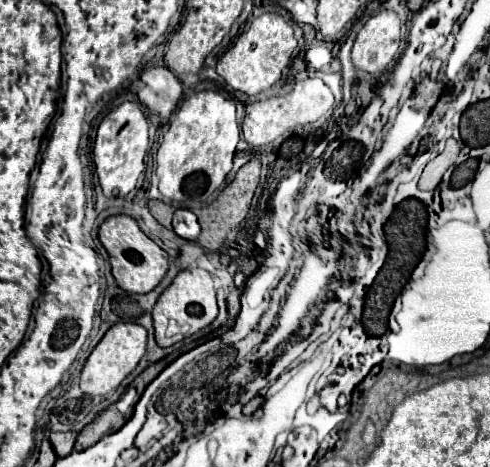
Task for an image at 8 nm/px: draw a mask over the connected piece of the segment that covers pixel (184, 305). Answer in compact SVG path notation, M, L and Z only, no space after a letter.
M187 268L181 270L175 280L171 282L171 286L159 296L155 308L153 308L153 322L155 322L155 338L159 346L173 346L175 342L179 342L183 336L167 336L165 330L169 326L169 320L175 320L179 324L189 324L189 334L199 332L201 328L209 326L215 318L217 318L217 298L215 298L215 286L213 286L213 278L209 276L207 270L201 268Z

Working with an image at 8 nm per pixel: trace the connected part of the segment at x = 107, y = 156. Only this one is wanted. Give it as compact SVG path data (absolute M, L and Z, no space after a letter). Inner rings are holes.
M123 102L115 110L105 114L105 118L97 128L97 136L93 144L93 164L101 190L107 198L127 196L135 188L137 180L145 176L147 152L149 152L147 120L137 102Z

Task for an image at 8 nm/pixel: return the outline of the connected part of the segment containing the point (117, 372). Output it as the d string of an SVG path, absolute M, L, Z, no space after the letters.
M133 322L113 324L107 334L101 338L101 342L95 346L91 356L87 358L83 372L81 372L81 390L89 396L107 396L117 390L117 386L125 380L127 374L135 370L139 360L145 354L147 346L147 330L143 326L137 326Z

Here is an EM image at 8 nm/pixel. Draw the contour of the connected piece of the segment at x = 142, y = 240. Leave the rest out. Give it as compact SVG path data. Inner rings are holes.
M125 214L109 216L99 226L99 240L109 254L109 262L111 262L115 282L125 292L147 294L163 280L163 276L167 272L167 266L169 266L167 252L161 250L149 236L145 236L143 230L139 228L139 224L131 216L125 216Z

